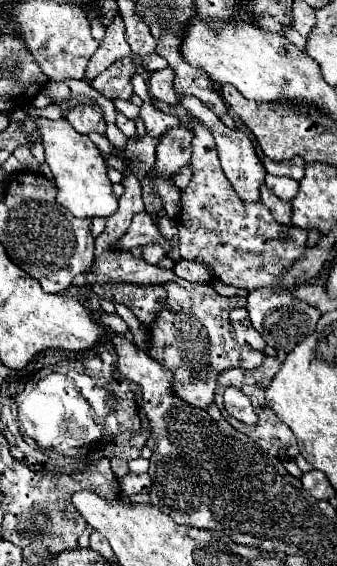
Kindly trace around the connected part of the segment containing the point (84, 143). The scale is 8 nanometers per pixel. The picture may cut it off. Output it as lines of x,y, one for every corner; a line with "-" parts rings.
34,118
42,134
46,162
56,184
56,202
62,204
76,218
108,218
118,210
118,198
112,192
112,182
106,176
106,164
100,150
86,134
78,134
66,118
46,120

